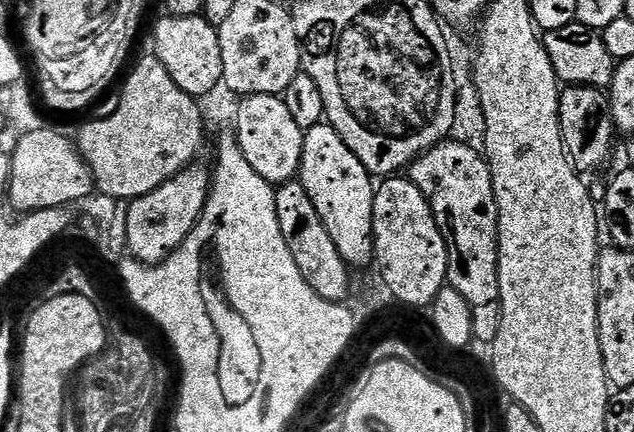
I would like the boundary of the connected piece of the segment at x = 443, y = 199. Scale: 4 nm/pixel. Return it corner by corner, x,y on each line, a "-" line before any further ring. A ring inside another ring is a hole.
446,139
435,148
421,154
408,166
407,176
415,183
415,187
419,187
419,191
423,191
435,215
435,223
439,223
439,231
447,243
449,256
448,284
455,291
459,291
459,295
467,299
467,307
471,307
474,342
492,343
499,335
501,322
501,296
497,270
497,200
493,186
493,173
489,170
489,162
478,150
476,153
471,146
453,140

